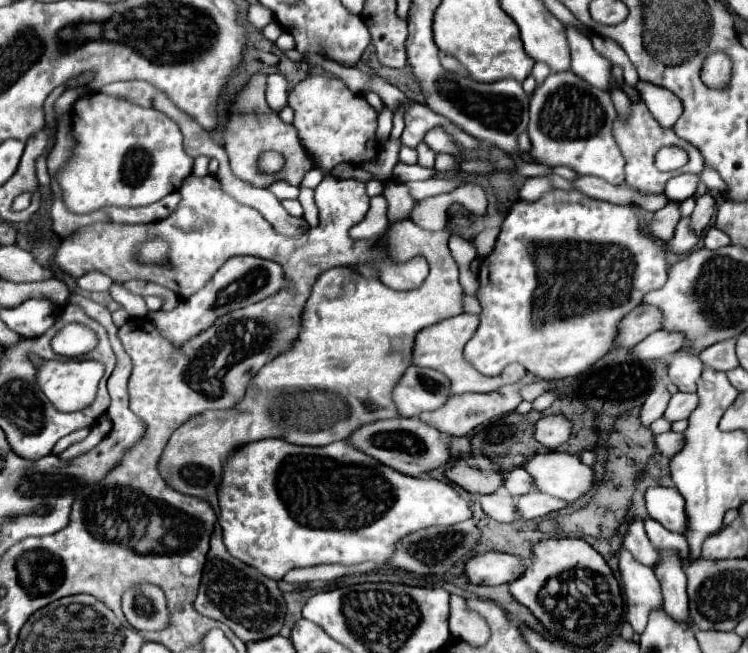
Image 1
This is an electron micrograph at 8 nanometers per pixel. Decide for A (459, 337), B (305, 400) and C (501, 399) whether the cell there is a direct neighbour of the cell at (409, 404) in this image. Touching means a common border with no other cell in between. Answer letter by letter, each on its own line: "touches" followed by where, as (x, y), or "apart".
A: touches (436, 370)
B: touches (392, 389)
C: touches (436, 408)

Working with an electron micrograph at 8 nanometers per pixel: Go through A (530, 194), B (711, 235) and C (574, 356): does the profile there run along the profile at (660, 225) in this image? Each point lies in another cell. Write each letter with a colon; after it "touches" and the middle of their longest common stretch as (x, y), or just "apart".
A: apart
B: apart
C: touches (655, 238)

